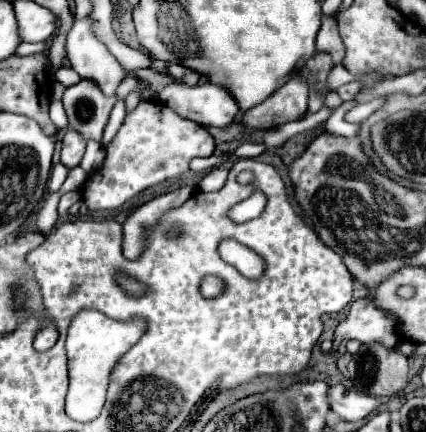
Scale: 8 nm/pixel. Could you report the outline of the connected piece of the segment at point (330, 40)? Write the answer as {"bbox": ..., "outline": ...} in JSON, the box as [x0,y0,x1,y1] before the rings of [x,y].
{"bbox":[316,16,345,64],"outline":[[[325,16],[322,20],[317,35],[316,49],[318,52],[327,52],[332,55],[335,64],[342,63],[345,48],[338,32],[336,20],[331,16]]]}

